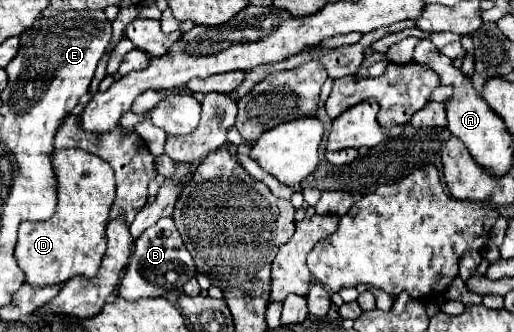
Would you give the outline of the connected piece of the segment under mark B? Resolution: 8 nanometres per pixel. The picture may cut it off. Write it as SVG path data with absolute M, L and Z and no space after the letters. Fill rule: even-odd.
M165 217L165 219L159 219L153 227L145 231L145 235L141 235L135 241L135 249L131 253L129 265L119 283L119 297L123 297L125 301L137 301L141 297L163 297L169 291L183 287L191 277L195 277L193 259L185 249L173 219ZM169 273L175 273L173 281L167 277Z

